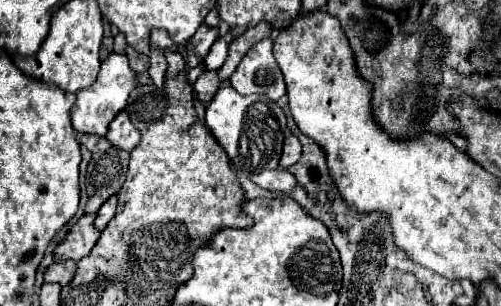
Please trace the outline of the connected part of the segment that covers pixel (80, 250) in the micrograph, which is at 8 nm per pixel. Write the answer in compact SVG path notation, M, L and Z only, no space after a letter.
M82 215L68 231L66 239L54 249L56 261L80 261L86 257L98 241L100 231L94 227L94 215Z

